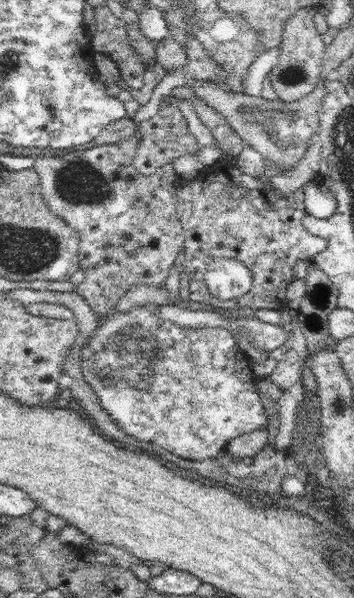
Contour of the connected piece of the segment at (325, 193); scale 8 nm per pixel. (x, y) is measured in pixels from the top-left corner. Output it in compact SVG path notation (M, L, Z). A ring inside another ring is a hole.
M319 178L308 181L304 186L304 207L309 217L321 220L333 216L338 202L335 194Z

